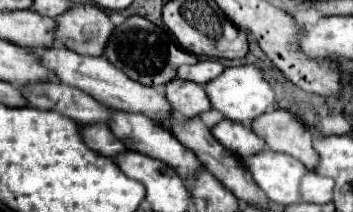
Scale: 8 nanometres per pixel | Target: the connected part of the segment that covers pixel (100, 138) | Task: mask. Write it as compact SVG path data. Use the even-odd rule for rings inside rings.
M93 124L93 126L83 128L83 140L85 140L85 144L89 144L89 148L93 148L95 152L101 152L103 156L109 156L109 158L115 158L115 156L127 152L125 144L113 136L113 132L107 124Z

